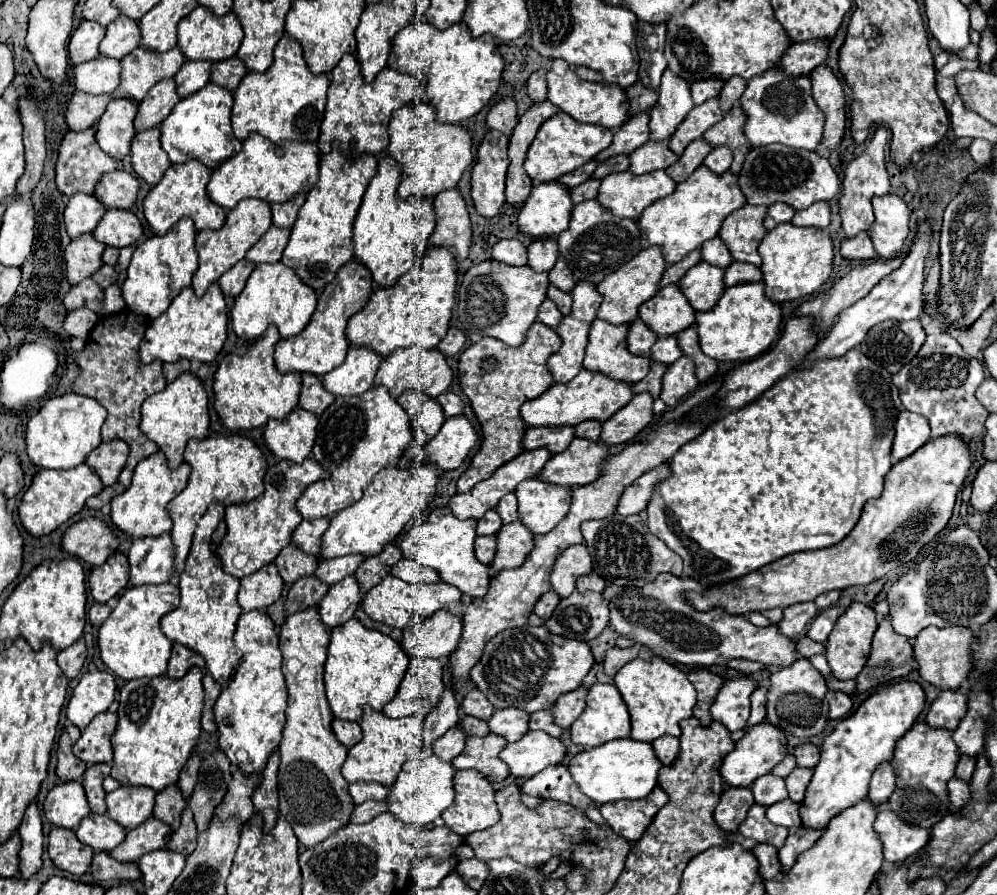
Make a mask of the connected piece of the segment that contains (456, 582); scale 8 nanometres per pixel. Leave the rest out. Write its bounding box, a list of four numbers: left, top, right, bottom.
[400,508,490,598]

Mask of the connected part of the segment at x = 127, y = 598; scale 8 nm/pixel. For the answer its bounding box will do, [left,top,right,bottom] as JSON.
[98,582,204,680]

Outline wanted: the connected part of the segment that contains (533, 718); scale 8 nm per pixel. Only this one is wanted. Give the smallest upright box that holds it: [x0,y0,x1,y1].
[528,710,564,738]

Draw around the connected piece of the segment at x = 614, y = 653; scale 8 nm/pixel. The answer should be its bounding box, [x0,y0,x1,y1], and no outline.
[604,644,640,676]

